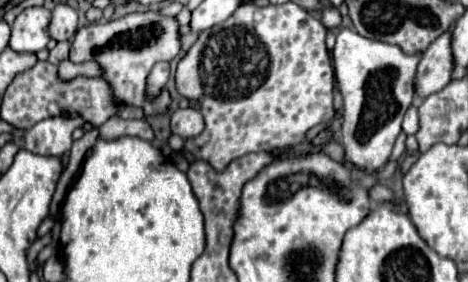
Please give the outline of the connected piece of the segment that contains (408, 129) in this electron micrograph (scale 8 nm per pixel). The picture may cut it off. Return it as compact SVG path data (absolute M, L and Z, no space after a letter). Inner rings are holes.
M410 105L406 115L404 115L404 121L402 121L402 131L406 135L414 135L418 131L418 109L416 105Z

